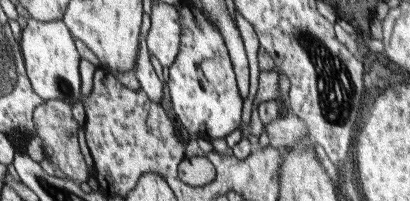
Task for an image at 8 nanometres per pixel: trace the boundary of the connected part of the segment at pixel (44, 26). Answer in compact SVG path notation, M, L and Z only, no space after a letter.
M27 19L27 25L21 29L19 47L25 63L25 73L37 95L41 95L45 101L63 101L71 107L79 103L79 55L73 47L73 37L67 33L65 23Z

